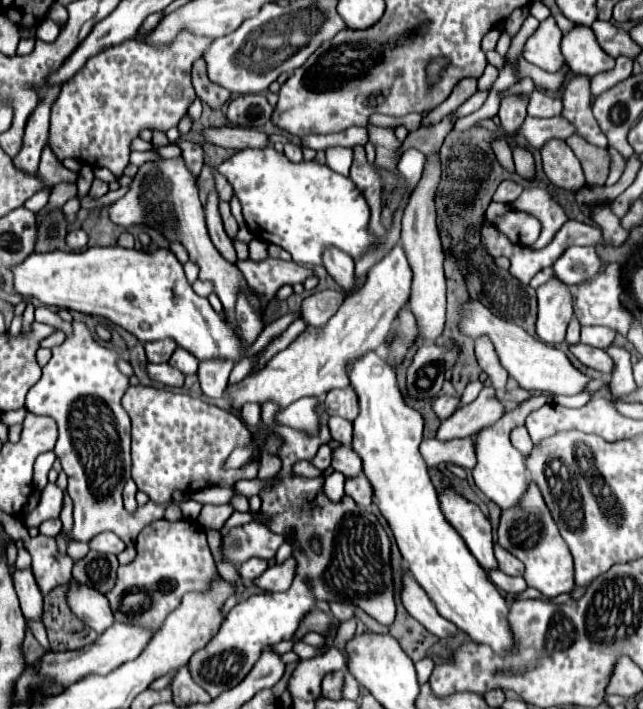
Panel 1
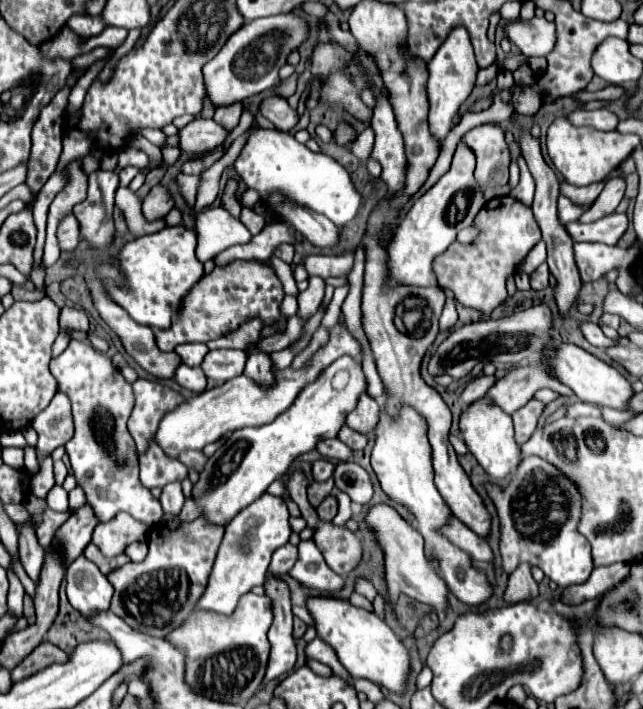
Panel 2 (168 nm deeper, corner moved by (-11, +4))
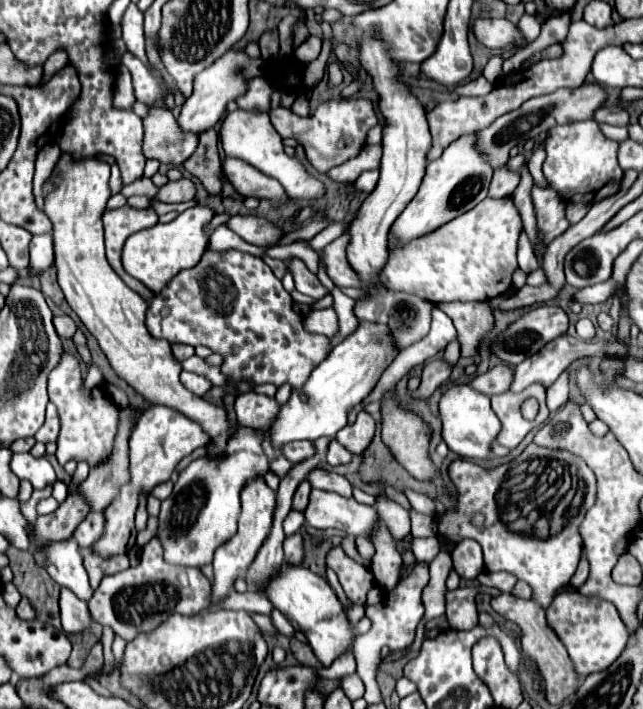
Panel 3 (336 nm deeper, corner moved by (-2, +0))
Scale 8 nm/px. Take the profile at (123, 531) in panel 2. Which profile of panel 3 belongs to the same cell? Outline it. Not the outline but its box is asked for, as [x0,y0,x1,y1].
[73,512,103,548]

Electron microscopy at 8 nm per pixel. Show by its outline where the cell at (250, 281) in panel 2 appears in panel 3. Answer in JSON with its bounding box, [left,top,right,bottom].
[147,250,331,390]

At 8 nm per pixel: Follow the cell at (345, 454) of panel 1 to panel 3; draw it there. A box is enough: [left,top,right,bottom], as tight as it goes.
[283,440,315,462]

